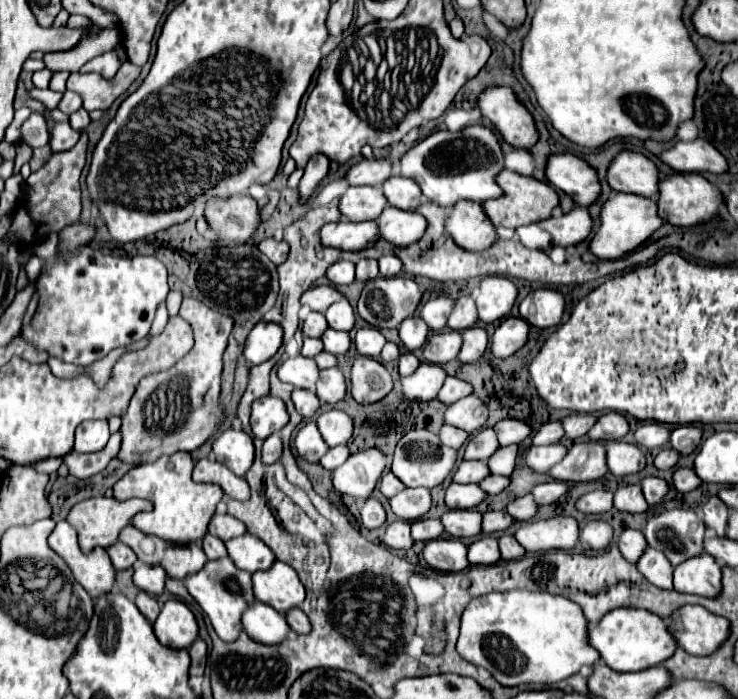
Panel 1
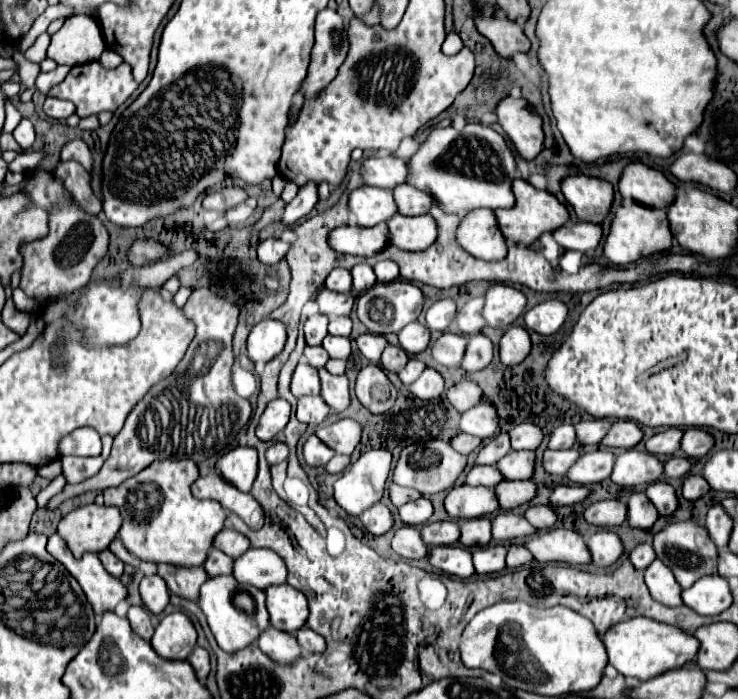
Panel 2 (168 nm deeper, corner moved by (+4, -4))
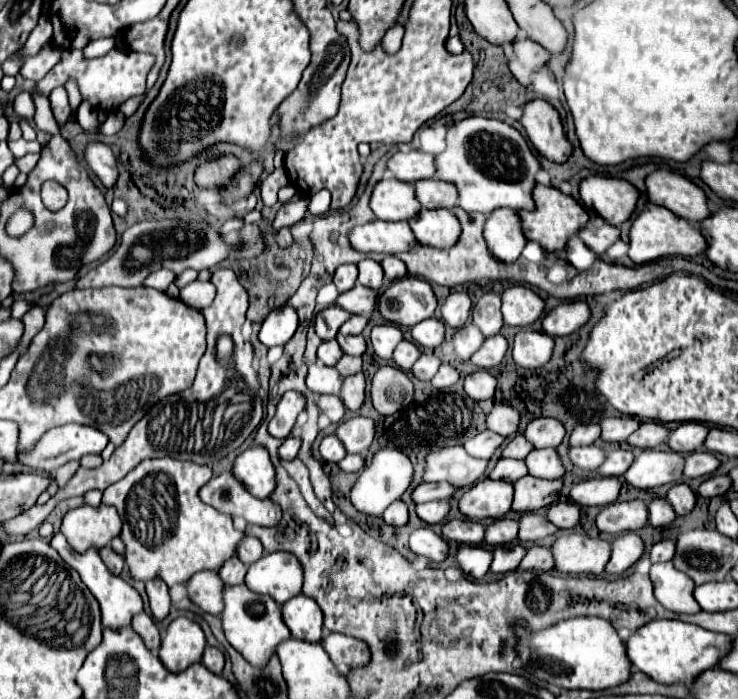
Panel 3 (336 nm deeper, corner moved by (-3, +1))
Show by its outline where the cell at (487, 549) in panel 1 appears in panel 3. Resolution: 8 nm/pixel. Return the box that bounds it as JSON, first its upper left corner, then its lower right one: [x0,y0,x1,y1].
[491,544,527,574]

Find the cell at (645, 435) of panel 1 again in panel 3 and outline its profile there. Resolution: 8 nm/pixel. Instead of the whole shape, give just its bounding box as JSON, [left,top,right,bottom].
[669,422,709,454]

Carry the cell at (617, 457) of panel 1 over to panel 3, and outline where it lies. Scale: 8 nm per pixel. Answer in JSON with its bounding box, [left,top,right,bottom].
[625,450,685,490]

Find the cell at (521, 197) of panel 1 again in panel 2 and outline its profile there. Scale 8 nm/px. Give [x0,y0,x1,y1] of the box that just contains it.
[494,179,568,245]

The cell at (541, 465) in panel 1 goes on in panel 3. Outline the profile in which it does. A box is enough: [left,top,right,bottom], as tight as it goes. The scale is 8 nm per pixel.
[569,446,607,470]

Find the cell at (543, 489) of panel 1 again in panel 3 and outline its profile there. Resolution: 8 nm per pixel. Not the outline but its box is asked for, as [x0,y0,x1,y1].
[571,478,621,506]

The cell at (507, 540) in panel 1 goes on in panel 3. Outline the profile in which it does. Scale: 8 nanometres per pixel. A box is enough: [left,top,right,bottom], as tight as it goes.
[521,546,555,572]

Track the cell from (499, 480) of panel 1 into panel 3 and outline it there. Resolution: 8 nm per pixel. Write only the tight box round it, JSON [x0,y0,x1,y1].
[515,476,563,512]

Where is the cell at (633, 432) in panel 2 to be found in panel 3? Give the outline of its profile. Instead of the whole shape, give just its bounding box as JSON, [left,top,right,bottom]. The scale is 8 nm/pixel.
[629,422,671,448]

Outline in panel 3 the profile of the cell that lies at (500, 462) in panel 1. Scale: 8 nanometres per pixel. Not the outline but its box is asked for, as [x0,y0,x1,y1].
[525,448,565,480]

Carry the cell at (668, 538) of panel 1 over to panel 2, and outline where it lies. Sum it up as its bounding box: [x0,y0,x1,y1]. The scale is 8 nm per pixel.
[654,521,718,589]

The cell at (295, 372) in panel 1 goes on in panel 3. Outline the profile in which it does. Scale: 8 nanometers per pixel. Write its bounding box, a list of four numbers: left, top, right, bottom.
[307,364,341,394]

